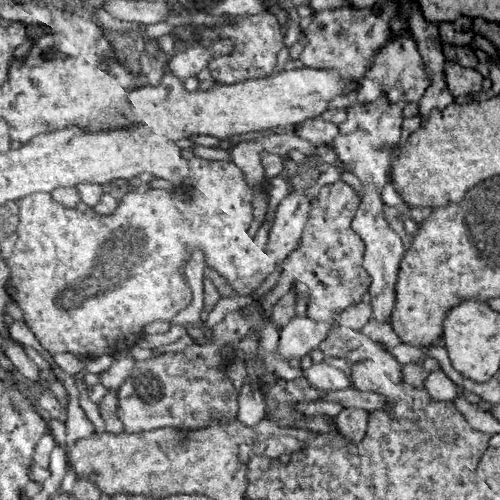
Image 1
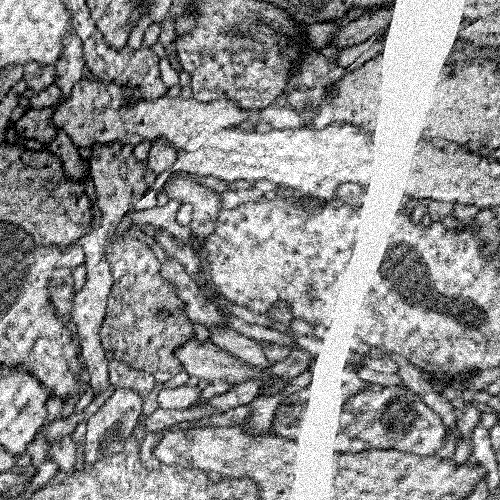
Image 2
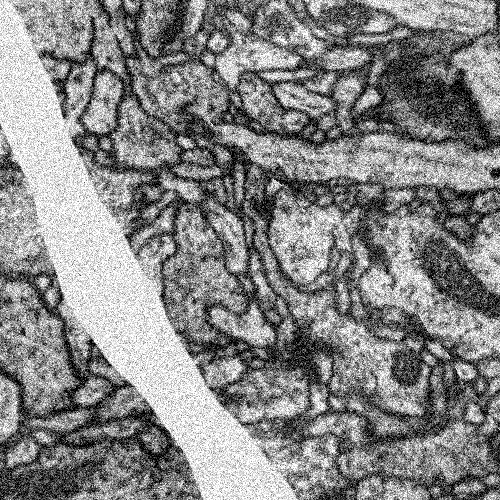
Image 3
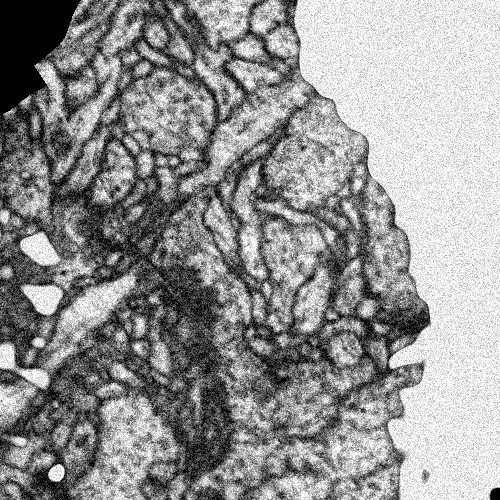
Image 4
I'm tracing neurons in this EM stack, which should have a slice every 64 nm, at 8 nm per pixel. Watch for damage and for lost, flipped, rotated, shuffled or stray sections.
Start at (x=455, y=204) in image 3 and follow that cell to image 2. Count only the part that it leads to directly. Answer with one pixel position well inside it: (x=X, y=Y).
(x=438, y=210)

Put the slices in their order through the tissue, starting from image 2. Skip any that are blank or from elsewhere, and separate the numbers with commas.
2, 1, 3, 4

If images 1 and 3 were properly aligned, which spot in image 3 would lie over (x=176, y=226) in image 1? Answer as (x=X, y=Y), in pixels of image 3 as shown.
(x=384, y=237)

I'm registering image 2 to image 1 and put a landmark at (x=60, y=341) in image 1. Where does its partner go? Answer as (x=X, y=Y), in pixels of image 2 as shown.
(x=484, y=359)

